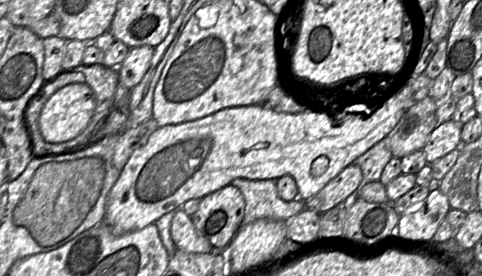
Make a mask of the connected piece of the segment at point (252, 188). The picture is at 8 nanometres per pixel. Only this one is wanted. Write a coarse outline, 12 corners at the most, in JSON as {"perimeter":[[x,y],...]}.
{"perimeter":[[237,178],[245,199],[242,225],[258,219],[286,222],[305,201],[282,200],[276,180]]}

